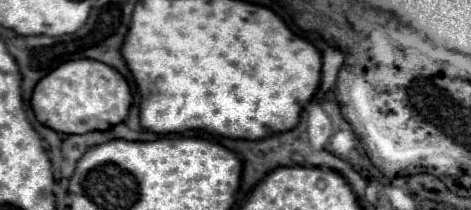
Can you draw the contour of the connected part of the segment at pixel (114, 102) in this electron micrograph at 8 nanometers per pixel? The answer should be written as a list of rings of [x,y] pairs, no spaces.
[[[75,59],[59,65],[35,85],[31,107],[41,125],[57,133],[85,135],[91,131],[109,131],[123,123],[129,115],[131,99],[129,85],[119,71],[93,59]]]

